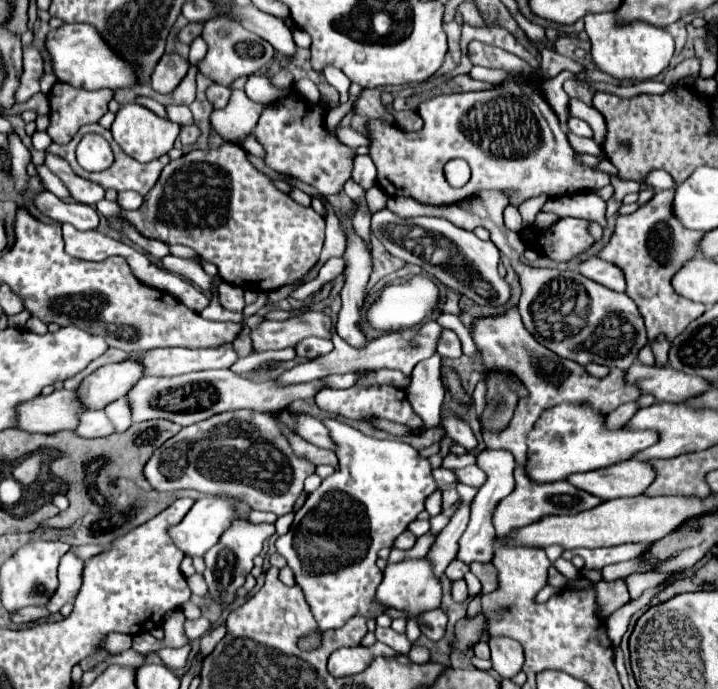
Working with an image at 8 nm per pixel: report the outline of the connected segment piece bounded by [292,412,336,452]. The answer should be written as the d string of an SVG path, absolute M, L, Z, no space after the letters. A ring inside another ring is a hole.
M292 414L292 418L294 418L294 422L296 422L296 432L298 432L298 436L302 436L306 442L310 442L310 444L314 444L314 446L318 446L318 448L326 448L326 450L336 450L334 448L334 442L330 440L330 432L328 432L328 428L320 422L320 420L316 420L316 418L312 418L312 416L306 416L306 414Z

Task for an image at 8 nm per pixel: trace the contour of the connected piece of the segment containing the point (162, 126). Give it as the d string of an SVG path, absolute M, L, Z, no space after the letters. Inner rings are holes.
M124 104L120 106L120 110L116 112L116 120L112 124L112 136L114 140L120 144L120 148L136 158L138 162L152 162L164 154L170 152L176 136L180 134L180 126L166 118L160 118L156 116L154 112L150 112L148 108L144 106L138 106L138 104Z

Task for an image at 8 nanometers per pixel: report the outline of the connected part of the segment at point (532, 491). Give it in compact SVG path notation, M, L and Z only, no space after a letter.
M516 466L516 488L510 496L506 496L498 508L494 510L494 526L498 532L500 540L506 540L514 528L524 528L526 524L532 524L534 520L540 520L542 516L552 516L552 514L574 514L574 512L584 512L586 508L594 508L602 504L604 500L588 494L570 482L556 482L556 484L536 484L526 478L522 466Z

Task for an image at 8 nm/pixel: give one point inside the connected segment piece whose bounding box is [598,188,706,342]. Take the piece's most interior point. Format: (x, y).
(650, 246)

